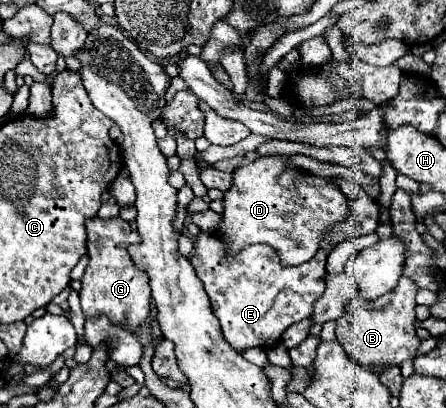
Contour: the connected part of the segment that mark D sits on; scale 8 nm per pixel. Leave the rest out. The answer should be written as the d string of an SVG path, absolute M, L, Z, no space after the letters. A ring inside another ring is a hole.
M268 155L258 157L234 173L234 183L230 191L224 193L224 221L218 227L218 237L228 245L228 253L236 253L252 243L264 243L276 249L282 265L302 265L316 255L324 231L332 223L344 221L348 215L346 195L332 183L332 177L312 175L310 171L292 165L286 155Z

